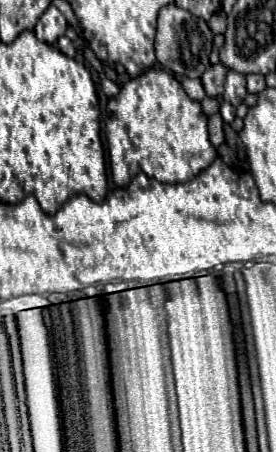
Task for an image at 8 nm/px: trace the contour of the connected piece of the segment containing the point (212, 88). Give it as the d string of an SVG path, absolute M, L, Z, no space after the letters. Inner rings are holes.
M220 63L204 71L204 75L200 77L200 81L202 81L202 87L204 87L204 91L206 91L208 97L222 97L226 73L228 73L228 69L224 65L220 65Z

